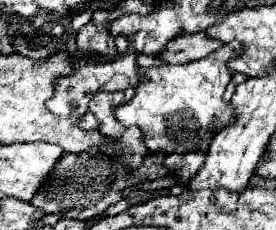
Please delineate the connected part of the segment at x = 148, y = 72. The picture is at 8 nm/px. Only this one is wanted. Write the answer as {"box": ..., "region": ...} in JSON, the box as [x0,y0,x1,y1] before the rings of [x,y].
{"box":[114,41,240,153],"region":[[[230,41],[198,61],[138,69],[140,83],[136,87],[136,95],[128,103],[116,107],[114,117],[126,127],[138,125],[150,151],[164,149],[166,153],[186,153],[196,149],[198,143],[208,145],[234,115],[232,105],[228,105],[222,95],[230,81],[226,61],[236,57],[238,51],[240,43]]]}

